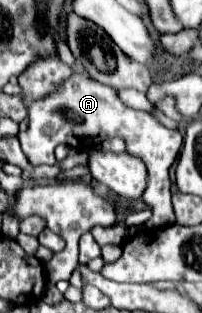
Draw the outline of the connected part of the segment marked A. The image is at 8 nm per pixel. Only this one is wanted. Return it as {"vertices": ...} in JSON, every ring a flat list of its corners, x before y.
{"vertices":[[71,75,69,79,59,83,55,91,33,101,27,113,29,113,29,127,25,133,19,133,19,141,23,141,23,153,27,155,33,167,55,165,53,151,57,145,67,145,73,149,89,149,89,145,97,145,103,139,121,137,125,141,127,153,143,159,149,171,149,183,143,193,143,201,151,205,153,217,147,221,147,227,159,229,175,223,169,191,171,187,169,167,175,163,183,143,183,135,177,129,167,129,161,123,157,123,149,113,123,105,115,89,97,83,85,75]]}

